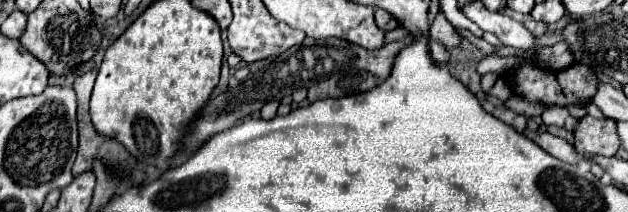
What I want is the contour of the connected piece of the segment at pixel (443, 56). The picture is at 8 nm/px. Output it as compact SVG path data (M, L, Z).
M430 39L430 57L436 65L446 65L450 61L450 53L444 49L444 45L438 45Z

